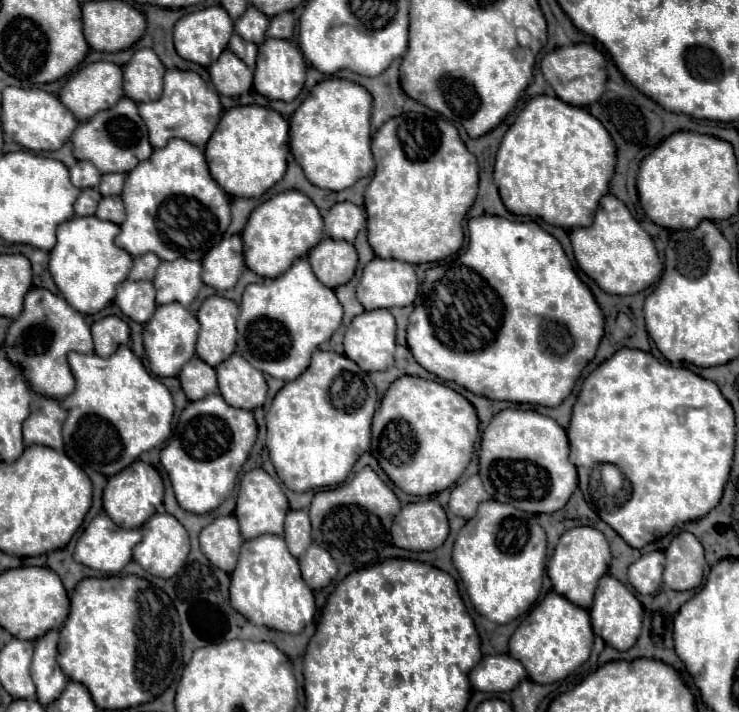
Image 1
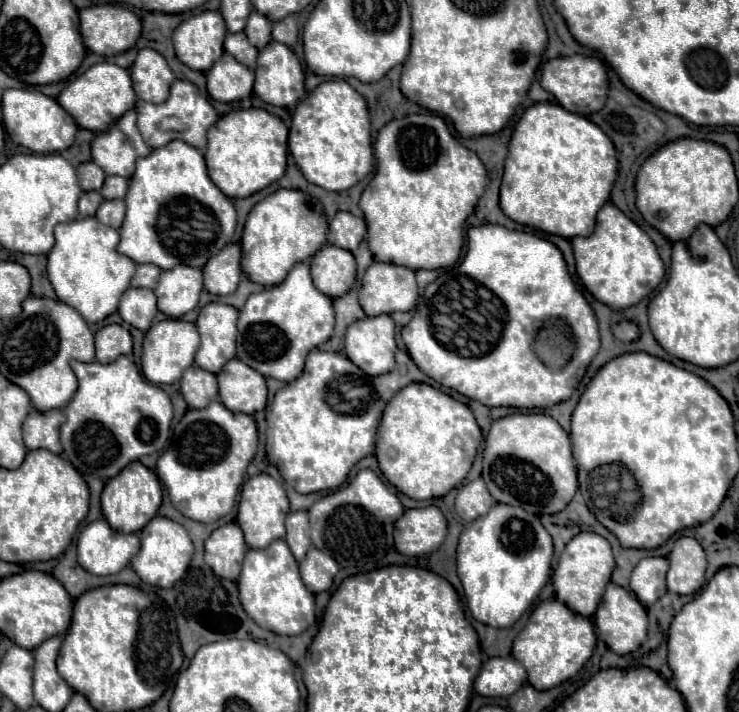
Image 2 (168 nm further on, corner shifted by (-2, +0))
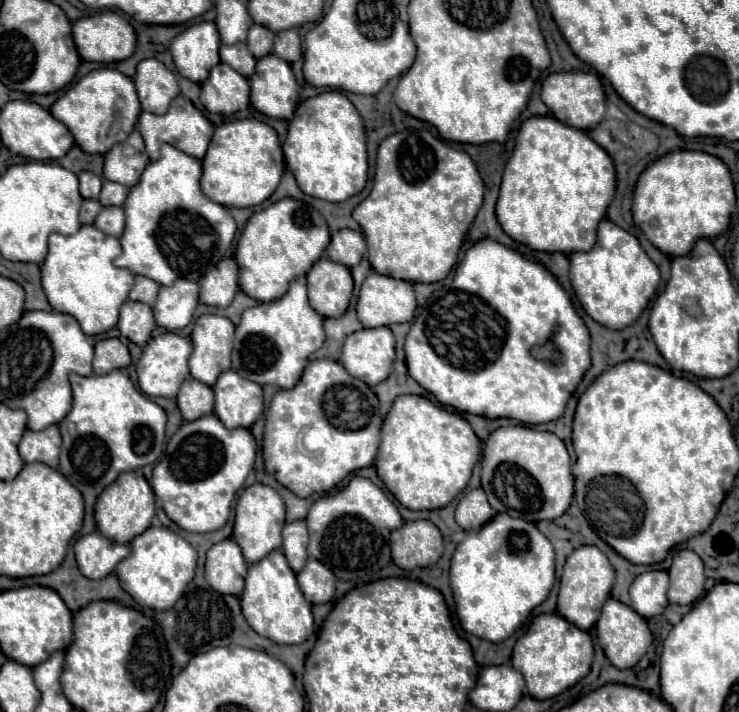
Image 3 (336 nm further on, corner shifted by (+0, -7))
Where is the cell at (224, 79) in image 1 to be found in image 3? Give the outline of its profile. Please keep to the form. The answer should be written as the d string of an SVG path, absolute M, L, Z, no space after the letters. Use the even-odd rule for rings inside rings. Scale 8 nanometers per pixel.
M219 63L201 85L201 103L209 113L219 115L243 111L249 107L249 81L227 63Z

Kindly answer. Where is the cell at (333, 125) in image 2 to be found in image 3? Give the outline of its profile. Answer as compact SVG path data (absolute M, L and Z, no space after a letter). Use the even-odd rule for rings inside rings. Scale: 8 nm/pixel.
M325 91L297 107L283 153L289 171L305 195L339 203L357 195L367 183L365 127L357 109L341 91Z

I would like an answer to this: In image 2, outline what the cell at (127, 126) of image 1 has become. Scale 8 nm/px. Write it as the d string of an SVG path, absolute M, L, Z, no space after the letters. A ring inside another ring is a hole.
M127 110L111 130L103 130L103 134L95 134L91 140L93 162L99 164L105 174L117 174L123 178L131 178L135 172L135 160L149 152L151 148L143 142L137 130L135 110Z

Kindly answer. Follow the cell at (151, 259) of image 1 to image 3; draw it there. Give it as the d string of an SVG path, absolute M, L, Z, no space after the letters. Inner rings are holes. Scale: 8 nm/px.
M137 275L135 277L135 285L133 285L131 293L129 293L129 299L131 301L141 301L141 303L147 303L147 305L153 305L153 301L157 299L157 293L159 293L159 285L153 279L147 279L147 277Z

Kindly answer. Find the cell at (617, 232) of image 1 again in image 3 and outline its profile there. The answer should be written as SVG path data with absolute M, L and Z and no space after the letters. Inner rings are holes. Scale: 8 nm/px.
M609 219L601 221L595 247L589 253L569 255L569 261L569 277L579 303L593 321L607 329L625 329L637 321L661 281L657 265L647 257L639 241Z

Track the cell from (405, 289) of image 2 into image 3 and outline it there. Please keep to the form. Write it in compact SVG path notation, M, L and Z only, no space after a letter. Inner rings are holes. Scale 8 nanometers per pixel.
M371 273L357 297L357 317L363 327L383 327L413 321L417 301L413 283Z

